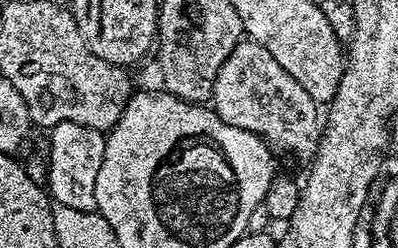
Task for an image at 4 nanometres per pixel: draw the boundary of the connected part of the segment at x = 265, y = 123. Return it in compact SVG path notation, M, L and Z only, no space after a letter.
M245 38L234 49L219 71L211 99L216 100L214 111L222 118L222 122L255 132L267 140L277 153L289 152L308 162L320 149L320 139L326 127L321 101L312 98L298 78L286 74L286 70L278 66L274 54L270 54L264 44L254 39Z

